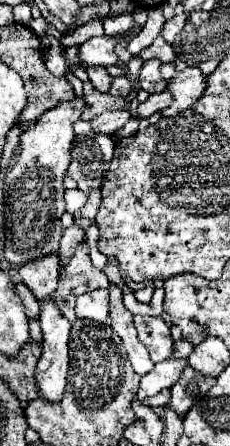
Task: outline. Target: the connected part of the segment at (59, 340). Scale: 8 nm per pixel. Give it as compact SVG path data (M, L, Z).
M53 298L41 302L41 328L43 328L43 356L35 368L35 384L39 398L47 402L59 402L65 390L65 378L69 368L67 342L71 322L59 314Z

